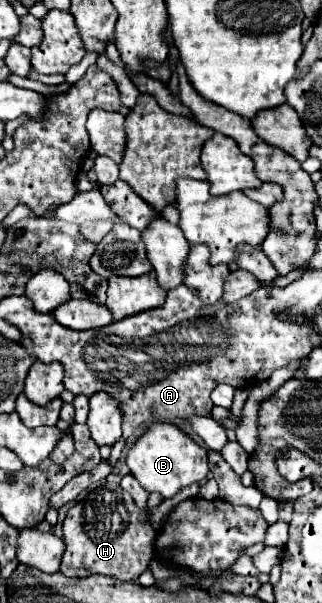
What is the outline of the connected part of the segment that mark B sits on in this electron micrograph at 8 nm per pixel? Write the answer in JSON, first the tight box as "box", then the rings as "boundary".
{"box":[126,422,208,498],"boundary":[[[154,422],[154,426],[150,426],[150,430],[132,444],[126,456],[126,464],[146,492],[158,492],[162,498],[172,498],[184,486],[190,486],[194,482],[202,484],[208,474],[206,450],[178,426],[164,422]]]}

